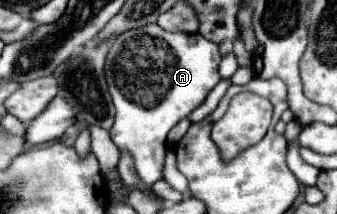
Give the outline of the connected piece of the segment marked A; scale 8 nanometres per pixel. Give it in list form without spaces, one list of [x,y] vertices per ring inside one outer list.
[[[150,23],[116,37],[106,57],[106,81],[116,107],[116,123],[110,135],[120,149],[130,149],[144,185],[162,179],[166,135],[218,85],[218,65],[218,45],[200,33],[170,33],[158,23]]]

